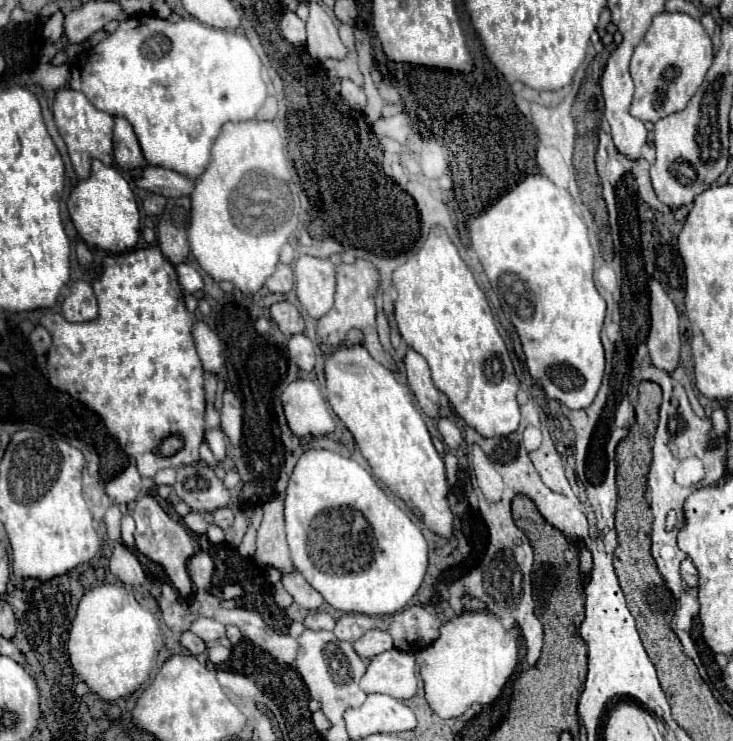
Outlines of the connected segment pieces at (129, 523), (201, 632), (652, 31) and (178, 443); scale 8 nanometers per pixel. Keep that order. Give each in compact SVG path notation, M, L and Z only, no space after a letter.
M124 513L124 517L122 517L122 539L124 539L126 547L134 547L132 533L134 533L134 519L130 513Z
M200 617L198 621L194 621L190 631L196 633L204 641L216 641L216 639L226 637L226 627L214 619L208 619L208 617Z
M660 13L654 17L644 39L634 49L630 73L636 85L630 113L640 121L652 121L678 113L702 85L708 67L712 65L712 41L700 21L686 13Z
M170 435L158 445L156 453L162 455L162 457L168 457L168 455L174 455L176 451L180 451L180 449L182 449L182 439L178 435Z

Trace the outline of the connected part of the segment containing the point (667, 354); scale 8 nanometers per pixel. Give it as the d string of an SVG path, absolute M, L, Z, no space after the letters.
M650 279L650 359L658 369L674 371L680 353L680 319L676 305L656 279Z

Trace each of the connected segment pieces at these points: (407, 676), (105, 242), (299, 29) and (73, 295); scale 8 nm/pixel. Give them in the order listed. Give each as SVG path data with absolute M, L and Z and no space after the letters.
M390 649L372 657L360 687L366 693L386 693L402 701L412 699L418 689L414 655Z
M92 161L92 175L78 181L72 189L68 201L68 213L80 237L110 253L124 253L136 247L140 237L140 213L134 199L134 193L116 167L108 167L100 161Z
M286 11L282 21L280 21L280 29L282 35L286 37L286 41L290 41L296 47L304 47L306 45L306 25L304 21L300 21L296 17L294 11Z
M76 281L70 287L70 295L66 295L62 303L62 315L72 323L96 319L98 315L96 295L86 281Z

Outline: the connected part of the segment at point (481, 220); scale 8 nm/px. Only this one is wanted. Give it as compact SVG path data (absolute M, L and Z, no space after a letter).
M528 175L470 223L470 243L478 253L490 285L498 287L498 299L506 317L514 323L520 335L532 379L542 385L550 399L558 399L568 409L588 407L600 389L605 372L600 329L604 323L606 301L594 287L594 251L586 223L578 215L570 193L556 187L544 175Z

